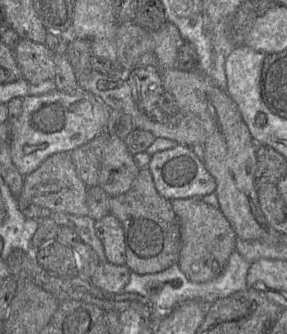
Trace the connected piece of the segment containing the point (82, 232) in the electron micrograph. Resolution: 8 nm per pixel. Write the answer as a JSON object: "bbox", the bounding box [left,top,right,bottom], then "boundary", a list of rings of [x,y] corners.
{"bbox":[45,212,108,263],"boundary":[[[54,212],[46,213],[45,216],[50,216],[59,226],[69,226],[81,238],[81,241],[94,249],[98,255],[100,263],[108,262],[105,255],[104,246],[101,240],[96,235],[96,221],[90,216],[75,216],[67,213]]]}

